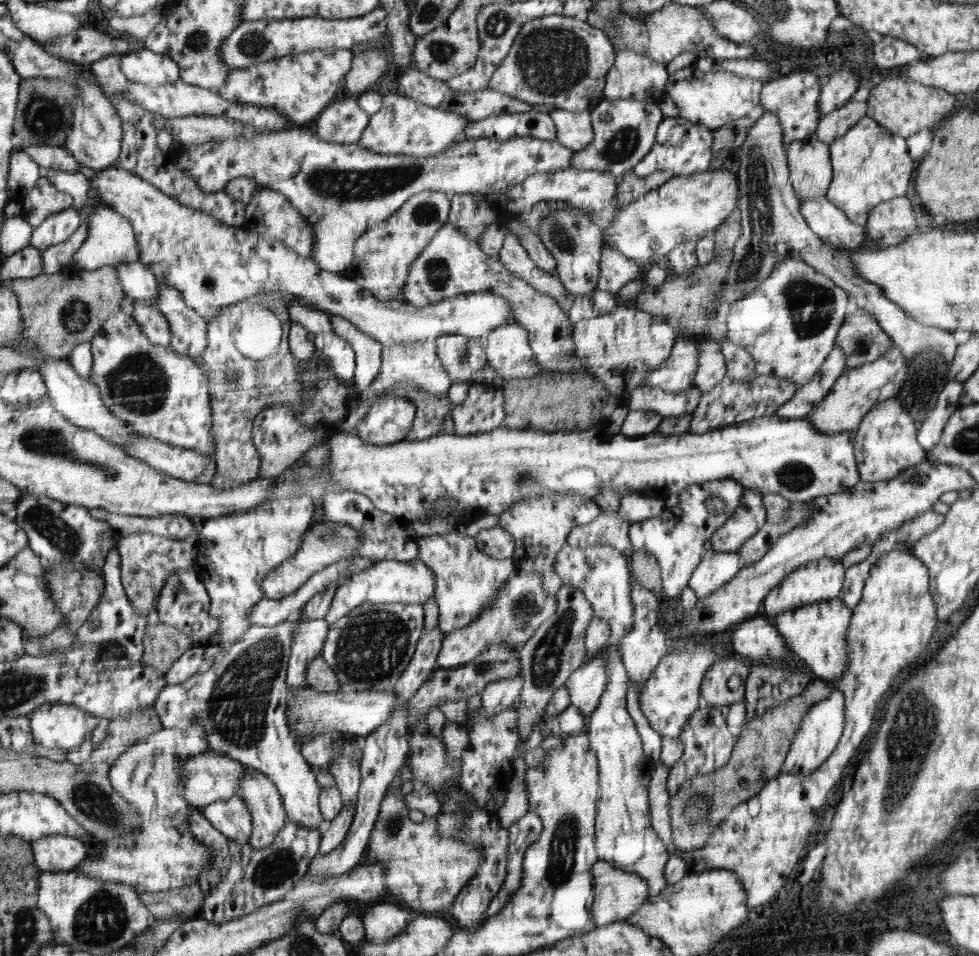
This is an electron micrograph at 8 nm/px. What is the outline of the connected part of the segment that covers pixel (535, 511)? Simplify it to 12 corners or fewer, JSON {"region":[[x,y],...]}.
{"region":[[544,491],[499,515],[515,536],[512,560],[544,591],[562,580],[556,553],[601,509],[582,493]]}

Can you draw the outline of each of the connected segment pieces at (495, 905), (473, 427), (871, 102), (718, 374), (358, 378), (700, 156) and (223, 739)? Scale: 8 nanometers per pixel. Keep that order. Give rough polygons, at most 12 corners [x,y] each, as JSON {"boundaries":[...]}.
{"boundaries":[[[526,813],[508,830],[507,877],[486,912],[490,919],[521,886],[524,854],[542,830]],[[488,364],[452,410],[454,435],[496,431],[506,381]],[[902,76],[876,81],[868,116],[906,139],[930,130],[956,97]],[[699,340],[694,386],[707,394],[727,376],[721,345]],[[342,316],[332,330],[355,352],[353,384],[359,392],[376,380],[383,344]],[[682,117],[658,125],[632,170],[674,177],[710,170],[715,132]],[[300,619],[251,625],[223,657],[167,684],[163,728],[194,720],[214,753],[262,771],[289,822],[326,827],[316,772],[287,715]]]}

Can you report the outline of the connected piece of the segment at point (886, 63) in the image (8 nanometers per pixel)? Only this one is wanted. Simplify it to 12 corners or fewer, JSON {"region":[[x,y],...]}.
{"region":[[874,36],[877,70],[894,69],[925,57],[917,45]]}

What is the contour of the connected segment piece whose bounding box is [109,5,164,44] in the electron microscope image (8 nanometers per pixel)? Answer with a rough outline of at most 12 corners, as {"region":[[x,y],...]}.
{"region":[[162,6],[138,16],[110,11],[112,30],[144,43],[163,18]]}

